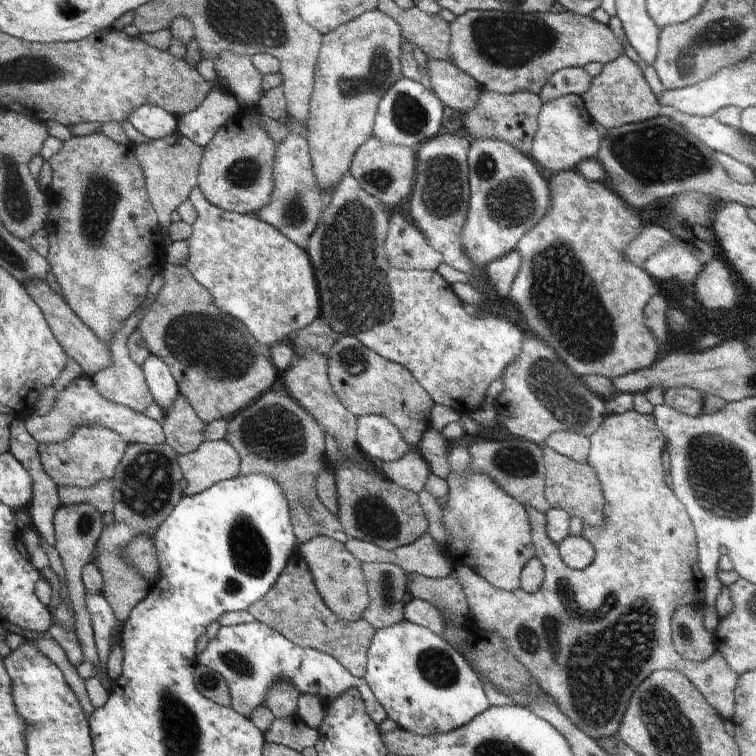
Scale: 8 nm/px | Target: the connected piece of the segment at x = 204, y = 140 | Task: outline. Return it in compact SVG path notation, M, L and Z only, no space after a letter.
M214 87L197 109L177 119L177 130L182 136L190 138L192 142L204 148L212 140L216 131L227 122L230 122L240 108L241 104L230 92Z

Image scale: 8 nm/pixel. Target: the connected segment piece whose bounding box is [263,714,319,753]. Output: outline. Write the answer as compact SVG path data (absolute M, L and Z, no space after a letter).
M296 714L286 720L275 718L263 737L266 743L286 745L301 753L306 747L315 746L319 739L319 732L306 726Z

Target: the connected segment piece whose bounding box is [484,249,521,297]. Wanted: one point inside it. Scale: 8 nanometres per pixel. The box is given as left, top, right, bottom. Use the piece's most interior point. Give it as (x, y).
(501, 273)

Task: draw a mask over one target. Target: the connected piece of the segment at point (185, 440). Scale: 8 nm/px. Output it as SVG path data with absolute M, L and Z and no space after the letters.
M180 393L173 402L173 407L170 407L164 412L161 425L165 434L165 443L174 450L178 455L183 455L195 451L204 442L205 423L194 409L189 405L188 399Z

